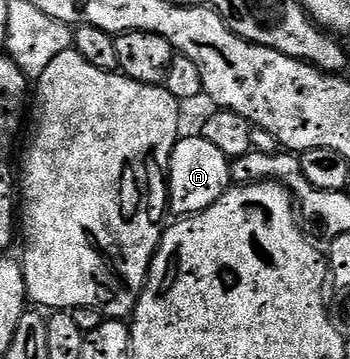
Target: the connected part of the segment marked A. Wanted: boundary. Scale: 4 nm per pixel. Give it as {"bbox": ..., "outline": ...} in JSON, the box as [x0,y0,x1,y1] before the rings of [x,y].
{"bbox":[167,134,231,218],"outline":[[[200,134],[182,135],[169,156],[167,169],[168,207],[171,209],[172,215],[177,218],[184,218],[210,208],[231,187],[230,163],[229,157],[223,154],[223,150],[211,146],[211,142],[204,140]]]}

